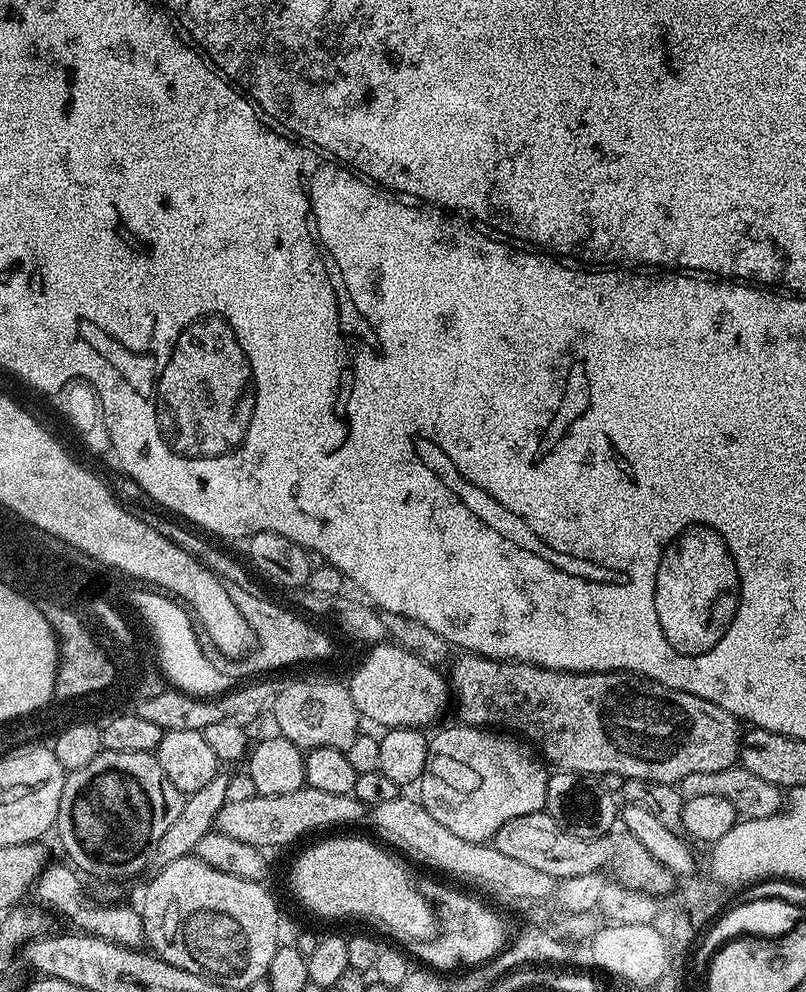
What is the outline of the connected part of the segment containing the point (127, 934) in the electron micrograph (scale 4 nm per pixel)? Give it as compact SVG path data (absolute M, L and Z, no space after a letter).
M49 863L36 880L34 894L36 892L37 898L41 900L39 903L49 913L57 912L58 915L65 916L73 924L71 927L81 933L100 936L126 948L139 949L144 940L144 919L139 911L135 907L127 908L124 904L95 904L90 897L84 896L84 888L80 885L81 877L67 863L64 864Z

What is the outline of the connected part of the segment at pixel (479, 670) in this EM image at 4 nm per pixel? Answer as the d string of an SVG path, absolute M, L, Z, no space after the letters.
M460 654L460 657L452 664L450 688L454 693L454 712L456 708L457 714L460 715L459 723L461 725L488 730L499 726L509 733L519 734L529 745L538 749L539 755L553 769L562 772L580 772L584 776L595 777L611 772L622 774L629 780L653 780L675 785L682 778L686 778L686 774L707 774L710 770L726 770L733 767L740 758L741 721L737 720L735 716L731 716L726 710L722 710L722 706L714 706L714 702L706 702L706 698L698 698L694 694L686 694L682 690L667 688L657 680L646 680L642 676L627 672L559 672L549 668L535 668L533 664L518 664L515 660L493 660L491 656Z

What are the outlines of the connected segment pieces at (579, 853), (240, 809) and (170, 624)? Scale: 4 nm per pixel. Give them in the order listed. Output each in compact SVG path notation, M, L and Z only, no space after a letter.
M547 811L534 814L522 814L522 818L510 818L502 830L494 837L494 846L502 850L510 858L527 862L545 874L555 876L557 881L564 881L571 876L603 872L616 860L615 879L626 887L636 889L640 894L667 894L673 891L674 877L667 872L650 853L631 834L623 830L613 830L606 836L599 836L593 840L574 838L554 818L548 816Z
M307 786L294 790L290 794L256 795L245 798L243 802L226 802L218 810L216 828L238 838L238 842L250 842L250 846L261 850L284 848L295 842L307 832L316 832L319 828L336 828L339 824L352 824L366 816L366 806L358 802L355 796L346 794L326 794Z
M136 590L130 604L131 607L136 607L136 612L144 619L145 626L152 631L152 640L156 643L154 656L158 667L165 681L175 691L201 698L219 698L225 695L224 677L228 672L219 665L208 664L208 660L200 656L200 648L196 648L196 640L192 640L192 628L188 628L188 620L184 620L188 608L183 603L170 597L150 594L146 590Z

